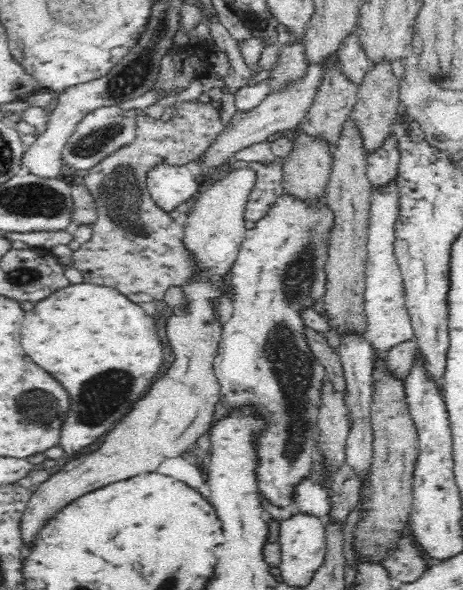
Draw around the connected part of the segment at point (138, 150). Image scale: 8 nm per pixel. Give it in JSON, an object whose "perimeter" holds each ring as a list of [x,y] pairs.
{"perimeter":[[[201,99],[179,102],[179,106],[167,118],[155,119],[147,114],[139,114],[139,116],[137,118],[138,137],[129,146],[101,160],[83,178],[84,186],[96,203],[98,218],[93,224],[91,238],[81,243],[79,250],[73,252],[71,262],[74,268],[81,272],[84,282],[111,284],[135,304],[145,304],[145,302],[158,304],[171,286],[183,287],[193,284],[197,274],[201,272],[201,265],[185,243],[184,224],[181,221],[175,222],[170,212],[156,206],[150,197],[145,174],[157,163],[186,165],[192,160],[198,160],[215,142],[223,130],[223,125],[218,109],[211,104],[202,103]]]}

